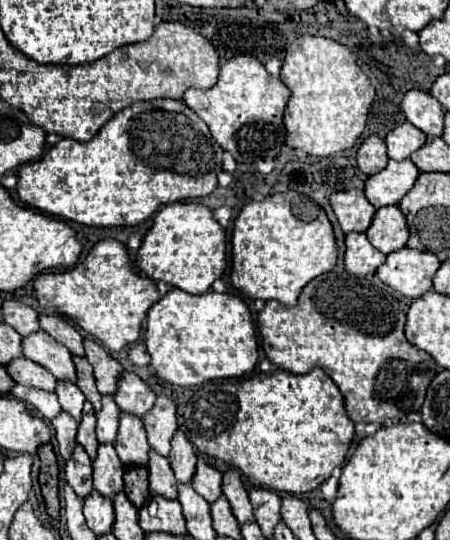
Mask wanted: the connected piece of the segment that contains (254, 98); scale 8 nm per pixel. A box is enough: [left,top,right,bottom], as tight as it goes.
[184,56,290,162]

